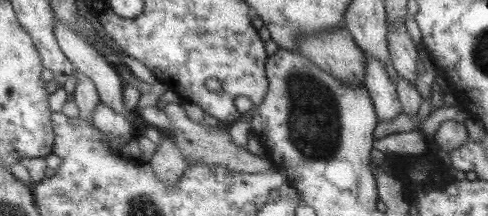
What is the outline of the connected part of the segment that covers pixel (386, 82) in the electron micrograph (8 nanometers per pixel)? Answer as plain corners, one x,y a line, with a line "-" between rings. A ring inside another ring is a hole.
367,56
365,87
370,93
379,122
389,123
401,114
401,102
394,81
388,76
383,64

